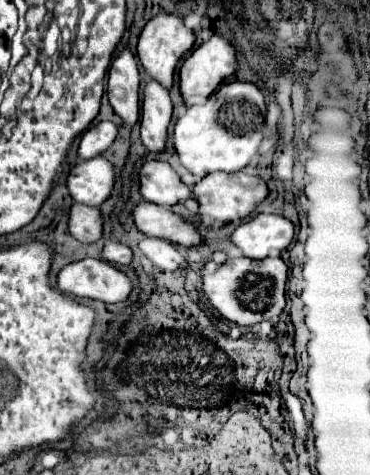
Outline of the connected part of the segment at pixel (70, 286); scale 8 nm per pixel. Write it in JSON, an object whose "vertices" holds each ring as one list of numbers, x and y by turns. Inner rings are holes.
{"vertices":[[83,259,61,269,57,287,73,297,99,299,105,303,127,301,133,285,113,263,103,259]]}

